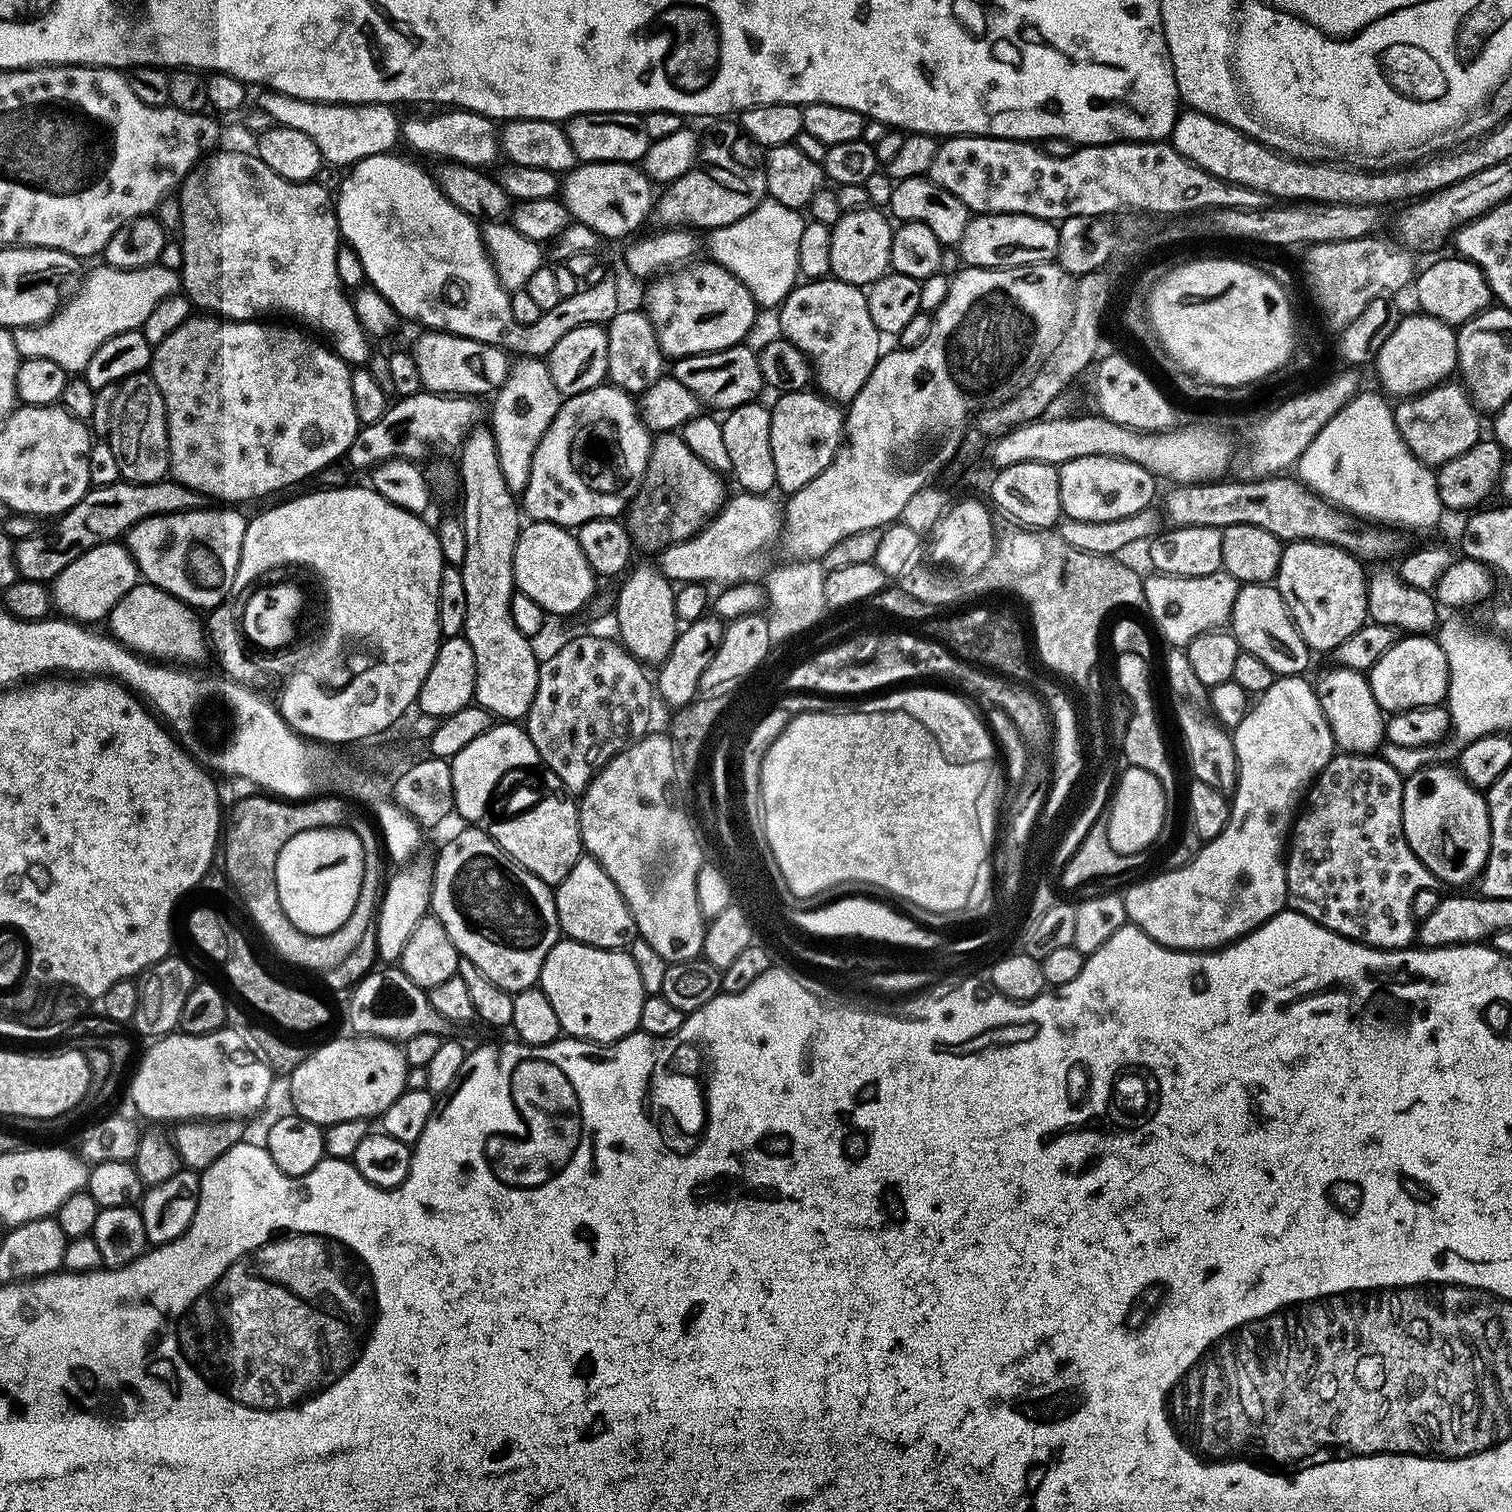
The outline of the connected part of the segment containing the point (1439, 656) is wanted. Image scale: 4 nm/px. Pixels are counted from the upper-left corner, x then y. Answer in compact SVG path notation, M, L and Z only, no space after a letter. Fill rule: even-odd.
M1431 635L1408 636L1397 639L1396 644L1374 666L1370 673L1374 698L1386 714L1435 708L1443 705L1448 699L1450 670L1446 654L1436 638Z

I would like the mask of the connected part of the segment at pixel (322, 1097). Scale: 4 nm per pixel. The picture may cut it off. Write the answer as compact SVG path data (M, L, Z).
M347 1038L348 1040L332 1040L329 1044L324 1044L316 1053L309 1055L302 1062L302 1066L298 1066L298 1070L294 1070L290 1077L292 1083L292 1104L295 1115L300 1116L303 1120L309 1120L320 1125L321 1128L327 1130L333 1124L341 1124L342 1122L354 1122L355 1120L375 1121L374 1118L383 1117L386 1110L390 1110L390 1106L394 1106L394 1102L398 1102L398 1098L402 1098L402 1094L408 1091L408 1073L410 1071L407 1062L407 1054L405 1049L399 1043L390 1040L366 1040L363 1038Z

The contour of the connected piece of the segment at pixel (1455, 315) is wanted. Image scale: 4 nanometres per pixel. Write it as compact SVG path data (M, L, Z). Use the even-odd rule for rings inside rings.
M1440 260L1421 271L1414 281L1419 311L1453 326L1463 326L1493 307L1494 297L1484 271L1468 260Z

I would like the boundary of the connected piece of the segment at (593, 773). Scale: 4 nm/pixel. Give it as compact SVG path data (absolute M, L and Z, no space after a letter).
M588 636L564 645L553 659L541 663L538 694L534 698L526 727L534 746L538 746L541 765L555 774L557 781L569 788L565 788L569 793L582 794L586 791L605 764L632 747L636 741L644 739L649 731L654 684L651 679L648 681L644 672L647 672L645 665L617 641L602 641Z

